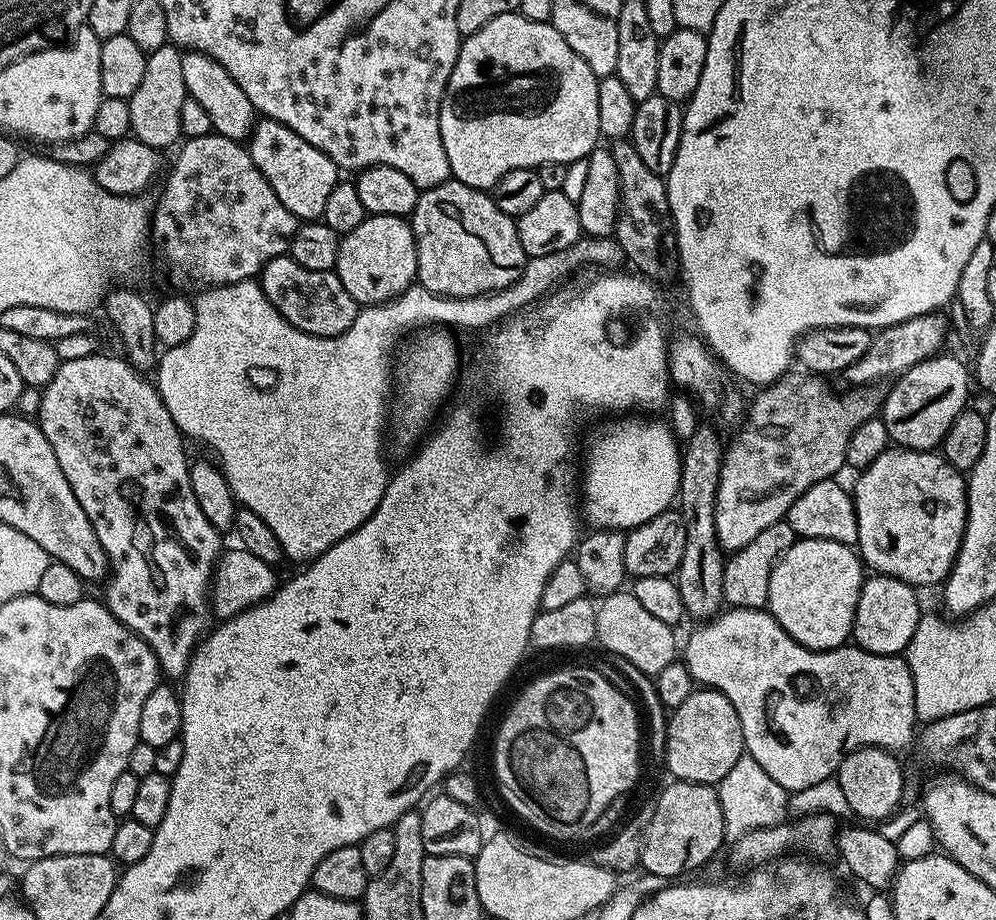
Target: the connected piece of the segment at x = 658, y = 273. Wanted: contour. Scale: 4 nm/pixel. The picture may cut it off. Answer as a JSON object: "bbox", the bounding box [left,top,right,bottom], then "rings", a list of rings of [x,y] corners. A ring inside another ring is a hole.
{"bbox":[610,139,674,280],"rings":[[[631,139],[617,140],[610,148],[614,160],[614,170],[618,170],[620,205],[616,208],[614,235],[622,250],[626,250],[628,264],[639,275],[658,280],[666,272],[664,256],[671,257],[674,252],[674,233],[672,231],[672,211],[668,201],[668,186],[665,177],[660,176],[634,150]]]}

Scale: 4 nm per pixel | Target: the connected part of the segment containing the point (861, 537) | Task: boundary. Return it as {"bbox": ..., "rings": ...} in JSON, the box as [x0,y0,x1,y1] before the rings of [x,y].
{"bbox":[850,446,968,590],"rings":[[[890,446],[870,466],[859,469],[857,476],[860,477],[856,485],[851,485],[850,495],[858,520],[856,544],[861,561],[873,573],[898,578],[920,590],[931,584],[943,585],[962,546],[966,526],[968,490],[962,473],[947,464],[939,451],[915,452]]]}

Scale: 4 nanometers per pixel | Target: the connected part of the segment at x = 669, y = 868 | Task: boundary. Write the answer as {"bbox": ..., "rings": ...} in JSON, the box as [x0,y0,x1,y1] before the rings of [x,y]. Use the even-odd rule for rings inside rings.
{"bbox":[639,779,725,878],"rings":[[[673,779],[654,800],[653,817],[645,832],[639,867],[647,874],[680,878],[683,872],[700,868],[720,847],[725,847],[722,803],[710,784]]]}

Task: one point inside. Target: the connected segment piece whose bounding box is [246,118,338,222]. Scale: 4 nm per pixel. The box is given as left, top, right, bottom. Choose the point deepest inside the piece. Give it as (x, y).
(302, 176)

